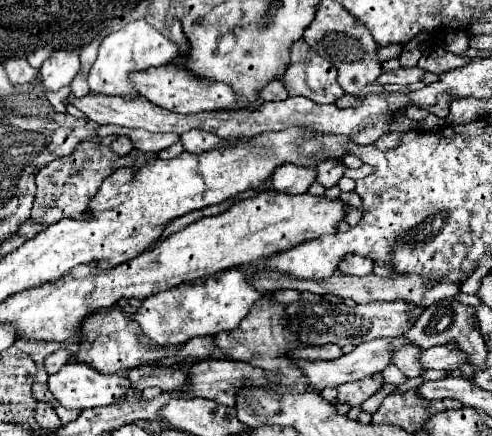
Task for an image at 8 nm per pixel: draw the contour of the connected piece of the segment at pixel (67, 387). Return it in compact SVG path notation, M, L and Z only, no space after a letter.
M71 361L59 373L49 375L49 391L65 409L83 411L83 409L93 409L93 407L107 407L121 401L129 389L131 389L131 381L127 377L121 377L117 373L105 375L105 373L95 371L91 365L77 363L77 361Z

